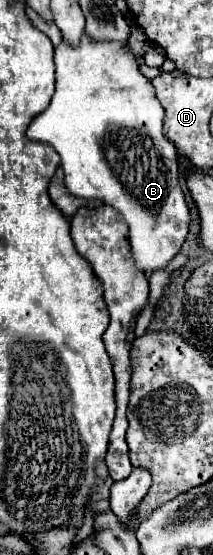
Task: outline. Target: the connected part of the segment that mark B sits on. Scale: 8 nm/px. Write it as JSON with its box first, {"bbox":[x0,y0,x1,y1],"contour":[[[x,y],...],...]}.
{"bbox":[27,34,191,274],"contour":[[[87,34],[79,48],[71,48],[61,42],[55,48],[55,66],[57,90],[49,106],[29,124],[27,136],[55,148],[61,158],[65,188],[69,194],[83,200],[101,200],[125,218],[135,268],[143,274],[167,268],[185,242],[191,216],[179,186],[179,156],[173,142],[163,138],[165,110],[153,96],[151,82],[139,72],[137,60],[127,46],[121,50],[121,46],[109,46],[109,42],[93,42]]]}

